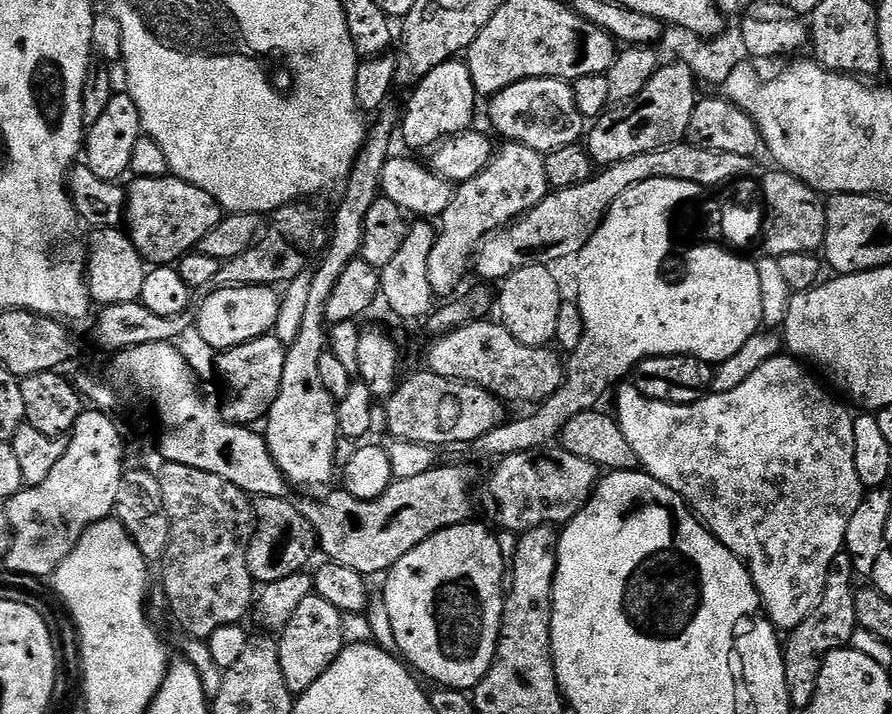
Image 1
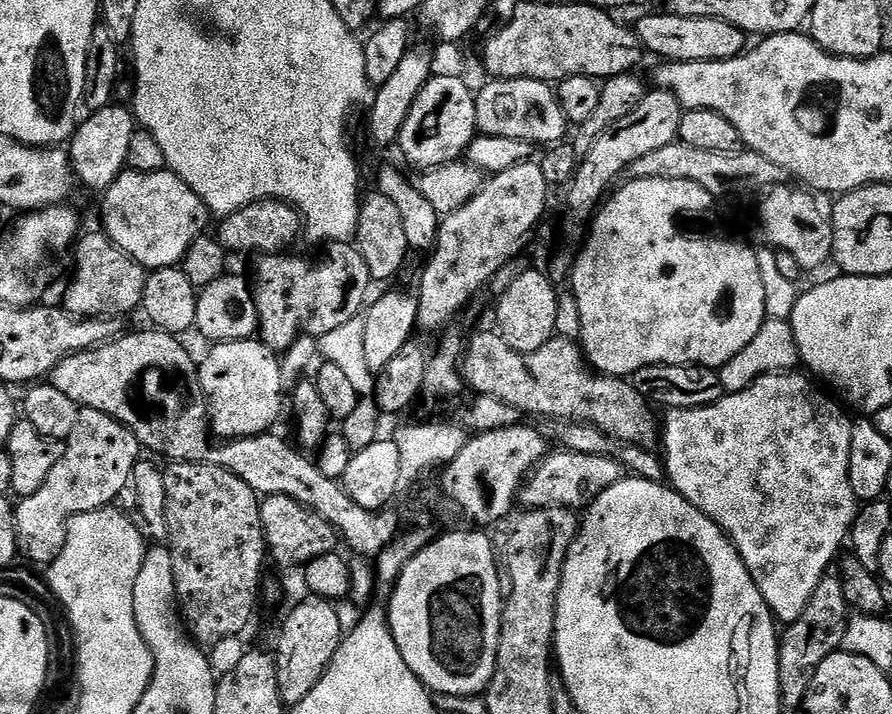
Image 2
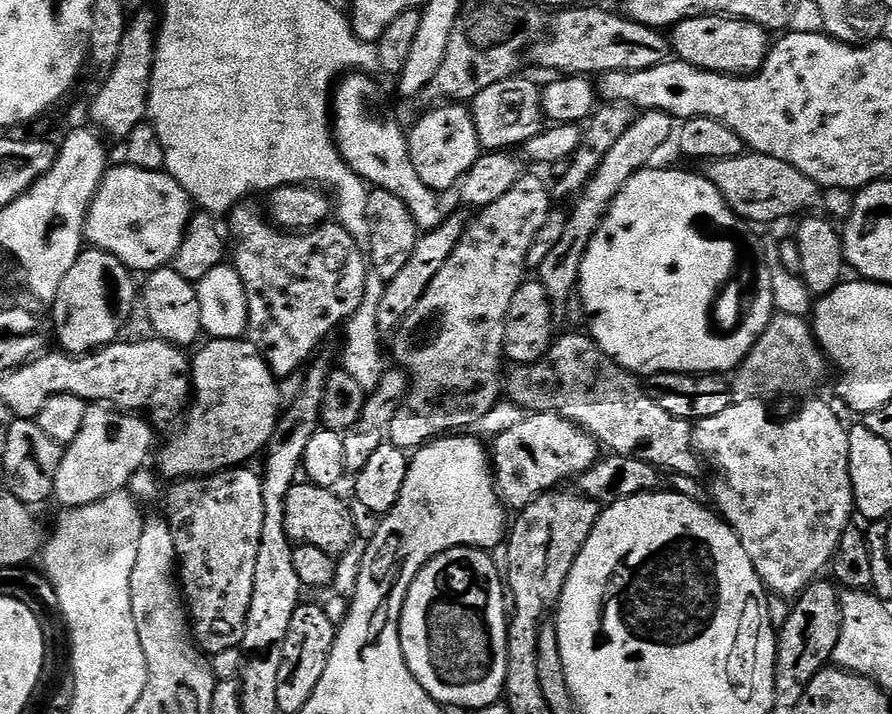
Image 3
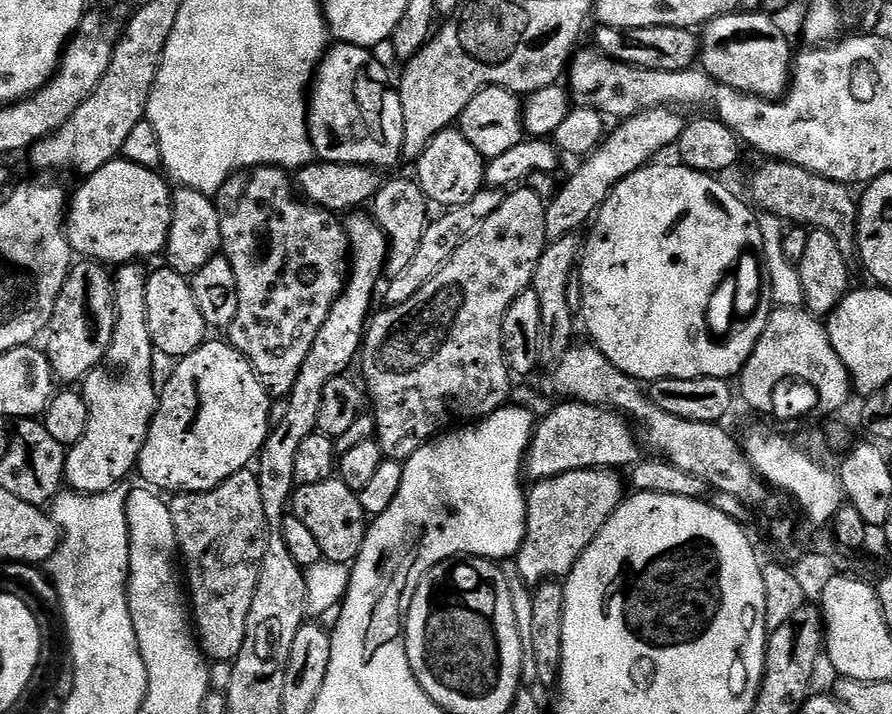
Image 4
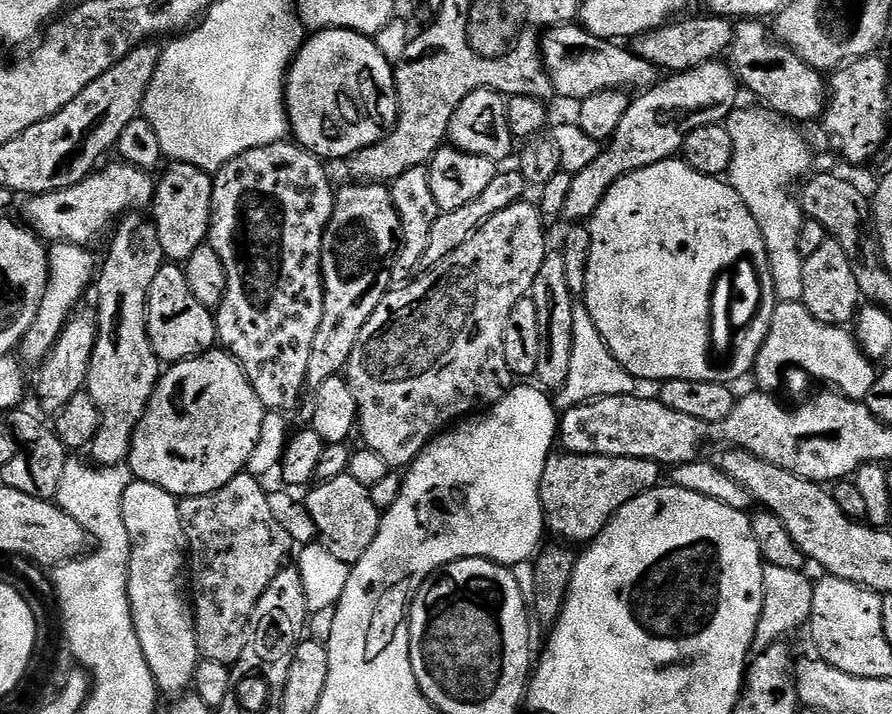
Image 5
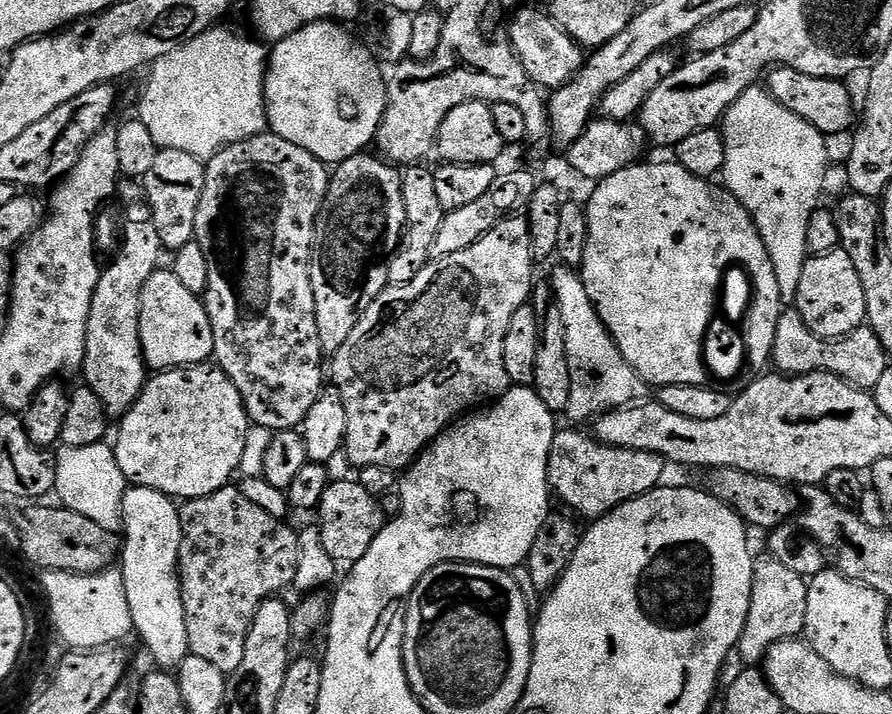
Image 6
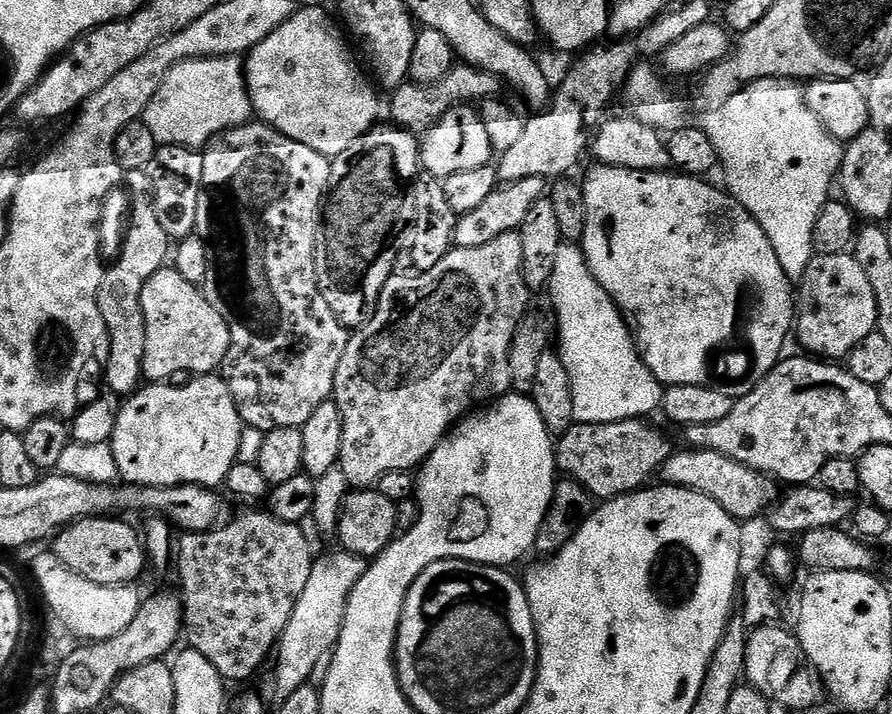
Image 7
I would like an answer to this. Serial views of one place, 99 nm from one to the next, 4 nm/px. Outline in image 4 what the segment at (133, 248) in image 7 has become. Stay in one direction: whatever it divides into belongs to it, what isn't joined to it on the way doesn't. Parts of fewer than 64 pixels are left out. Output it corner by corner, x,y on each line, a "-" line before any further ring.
125,262
115,269
112,282
112,293
116,303
116,325
110,338
110,346
106,357
107,366
92,369
82,381
82,395
88,403
88,425
86,434
77,444
67,449
64,462
66,484
71,491
91,494
109,492
117,487
128,475
133,475
140,459
140,451
146,442
146,434
150,422
156,413
158,403
157,385
152,385
152,356
154,349
148,319
146,318
146,286
148,276
139,268
139,263

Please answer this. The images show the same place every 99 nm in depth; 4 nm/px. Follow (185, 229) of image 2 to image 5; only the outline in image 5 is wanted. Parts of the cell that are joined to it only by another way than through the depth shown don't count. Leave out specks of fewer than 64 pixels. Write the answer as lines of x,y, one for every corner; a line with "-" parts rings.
123,162
115,163
105,163
81,184
57,192
47,192
41,196
27,197
23,201
23,223
45,242
92,246
112,223
115,225
121,219
119,216
124,211
132,212
135,208
147,209
152,203
153,177
148,177
151,175
143,168
135,168

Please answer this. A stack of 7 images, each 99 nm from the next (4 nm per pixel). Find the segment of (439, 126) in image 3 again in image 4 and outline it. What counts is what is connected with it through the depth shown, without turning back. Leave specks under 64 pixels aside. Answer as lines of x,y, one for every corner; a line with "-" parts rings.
453,126
436,135
428,143
421,156
414,161
414,168
416,168
414,179
433,205
441,204
442,207
440,208
447,210
462,207
466,202
470,202
470,198
474,198
480,193
481,188
485,187
486,184
484,179
485,167
485,157
480,156
478,150
474,150
474,146
470,146
470,142
466,142
466,138
461,134
459,127

